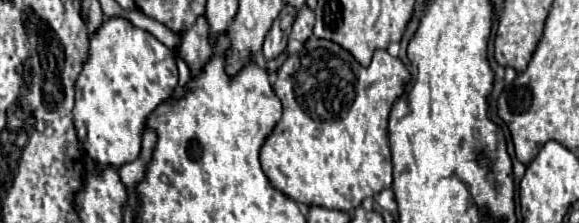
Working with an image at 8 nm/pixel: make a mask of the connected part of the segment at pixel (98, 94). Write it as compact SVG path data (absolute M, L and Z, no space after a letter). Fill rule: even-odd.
M114 18L104 20L98 34L90 38L90 58L78 76L76 82L76 108L74 108L74 126L78 132L78 140L84 152L104 164L120 168L128 162L134 162L140 156L142 132L146 128L146 118L156 110L158 104L166 102L174 88L178 86L178 68L174 50L160 44L150 32L144 32L132 26L128 20Z

